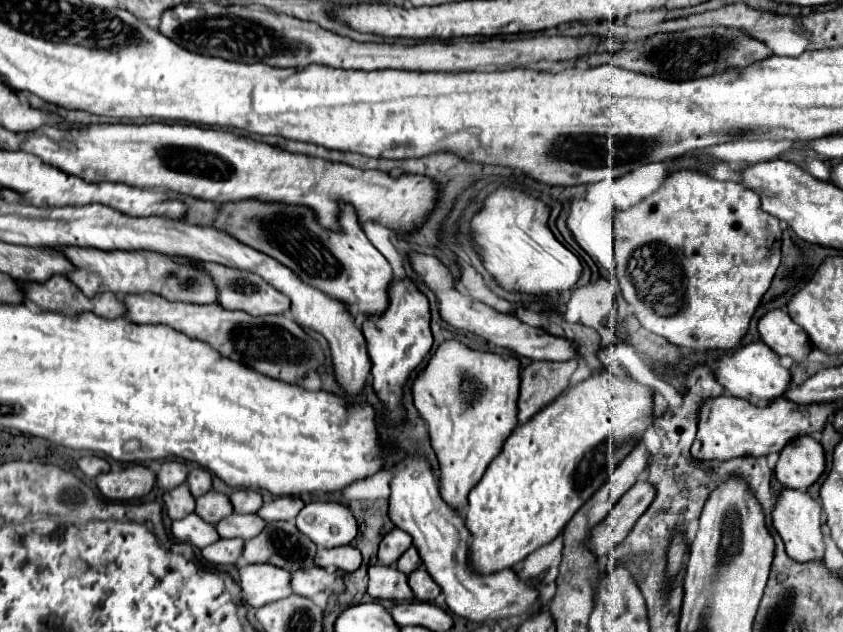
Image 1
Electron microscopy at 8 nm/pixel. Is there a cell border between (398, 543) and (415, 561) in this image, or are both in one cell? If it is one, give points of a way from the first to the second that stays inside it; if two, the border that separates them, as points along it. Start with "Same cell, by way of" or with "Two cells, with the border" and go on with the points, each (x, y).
Two cells, with the border (395, 566), (397, 560), (399, 560), (399, 558), (412, 545)

